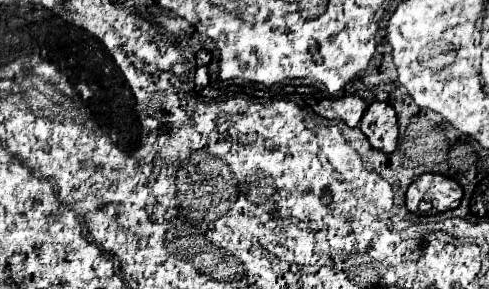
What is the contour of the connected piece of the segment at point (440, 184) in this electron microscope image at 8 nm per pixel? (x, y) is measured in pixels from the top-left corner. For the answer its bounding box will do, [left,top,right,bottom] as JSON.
[406,176,464,216]

